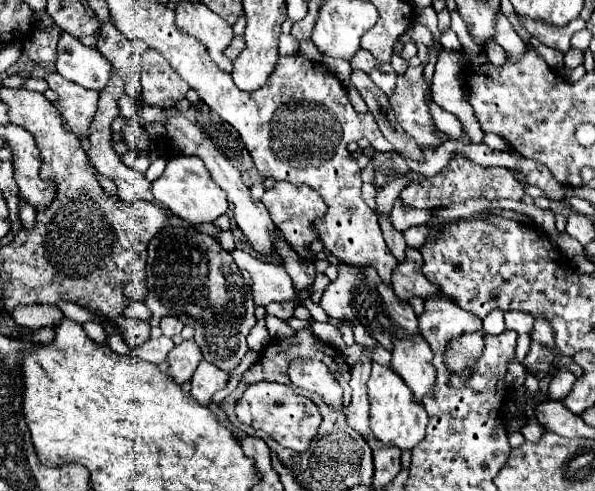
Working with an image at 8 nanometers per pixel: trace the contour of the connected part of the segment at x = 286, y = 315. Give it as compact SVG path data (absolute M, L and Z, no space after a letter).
M287 301L287 303L269 303L265 307L267 315L277 315L281 321L289 321L293 317L293 309L295 309L293 301Z

